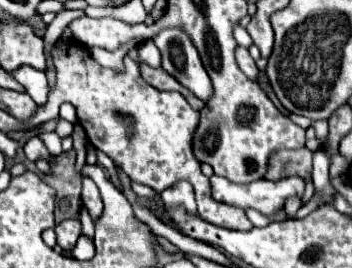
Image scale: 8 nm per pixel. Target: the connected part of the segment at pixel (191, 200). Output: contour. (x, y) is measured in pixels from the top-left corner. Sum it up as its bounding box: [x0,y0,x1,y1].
[167,180,197,213]

